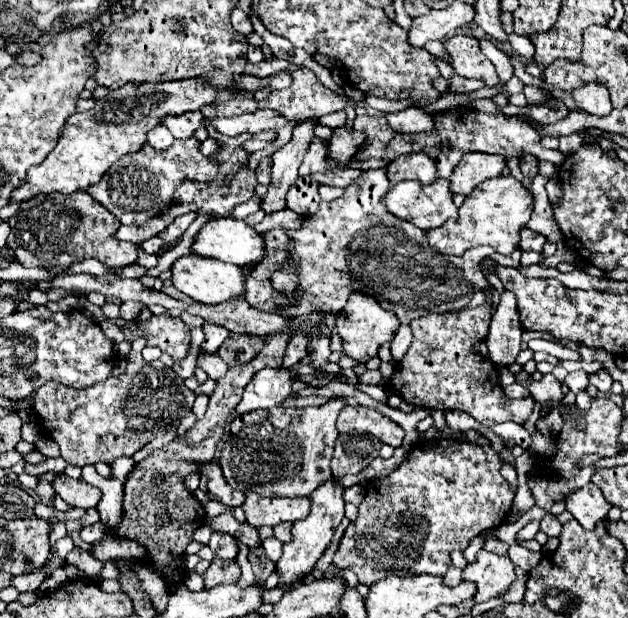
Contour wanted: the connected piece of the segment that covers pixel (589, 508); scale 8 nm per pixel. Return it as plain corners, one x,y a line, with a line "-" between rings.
593,482
573,492
573,496
569,496
565,502
567,502
567,510
587,530
595,528
597,522
605,520
607,512
611,510
611,504
603,498
603,492

